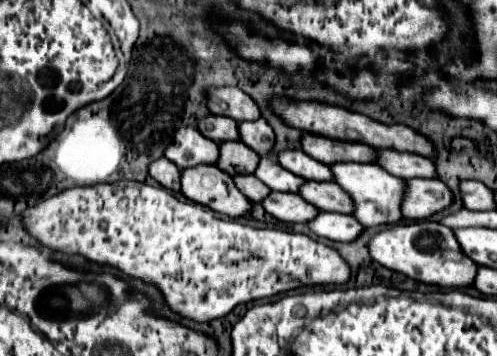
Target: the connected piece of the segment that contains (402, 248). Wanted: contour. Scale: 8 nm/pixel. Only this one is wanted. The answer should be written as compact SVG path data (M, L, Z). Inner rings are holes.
M416 221L416 223L388 225L384 231L370 237L368 251L370 251L370 257L374 261L378 261L382 267L404 273L404 275L408 275L416 281L430 283L430 285L440 285L440 287L466 287L466 285L472 285L472 275L476 273L476 267L478 267L476 263L472 263L472 259L468 259L460 251L460 245L456 245L452 231L448 227L436 223L436 221Z

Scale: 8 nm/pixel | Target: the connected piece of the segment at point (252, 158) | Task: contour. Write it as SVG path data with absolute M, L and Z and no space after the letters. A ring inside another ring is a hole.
M222 141L220 143L220 159L216 167L220 167L228 175L244 175L254 173L258 167L260 155L248 149L242 141Z

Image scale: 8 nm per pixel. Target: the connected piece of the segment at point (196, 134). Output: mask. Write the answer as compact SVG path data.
M180 127L164 155L180 169L194 167L196 163L216 163L218 143L204 137L196 127Z

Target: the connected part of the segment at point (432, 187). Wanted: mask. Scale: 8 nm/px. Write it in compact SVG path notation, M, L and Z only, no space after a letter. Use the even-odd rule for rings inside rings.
M404 179L402 217L428 219L452 203L452 193L438 179Z

